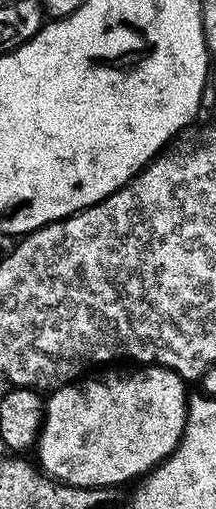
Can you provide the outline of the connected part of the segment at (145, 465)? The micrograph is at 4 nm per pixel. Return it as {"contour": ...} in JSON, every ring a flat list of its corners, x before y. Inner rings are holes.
{"contour":[[139,366,130,367,128,371,120,371,118,373,110,373,108,375,89,376,80,382,72,385,53,390,45,400,44,420,36,442,36,456,39,468,42,469,47,476,55,480,62,481,66,485,84,486,86,488,109,488,116,487,118,483,124,483,130,479,135,480,145,476,151,469,165,461,170,453,182,441,183,431,186,429,187,411,189,409,188,389,186,382,178,373,170,368,162,366]]}

